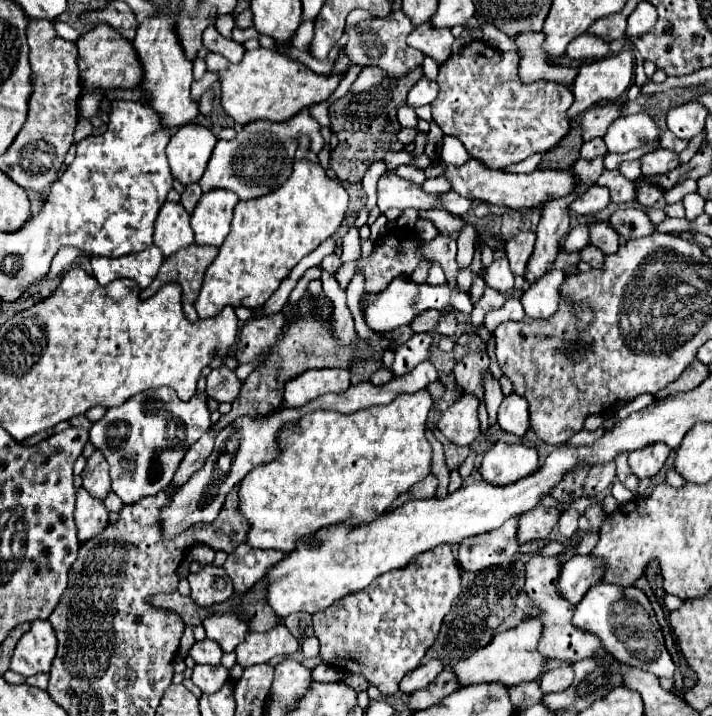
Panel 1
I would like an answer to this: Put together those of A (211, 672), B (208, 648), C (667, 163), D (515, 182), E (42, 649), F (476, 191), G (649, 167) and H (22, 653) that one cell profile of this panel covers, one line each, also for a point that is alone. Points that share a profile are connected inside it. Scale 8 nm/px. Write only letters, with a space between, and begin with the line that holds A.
A
B
C G
D F
E H

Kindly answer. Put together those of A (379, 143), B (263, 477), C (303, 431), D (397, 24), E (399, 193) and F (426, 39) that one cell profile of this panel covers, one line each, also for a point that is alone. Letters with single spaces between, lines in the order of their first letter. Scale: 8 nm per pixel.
A
B C
D
E
F

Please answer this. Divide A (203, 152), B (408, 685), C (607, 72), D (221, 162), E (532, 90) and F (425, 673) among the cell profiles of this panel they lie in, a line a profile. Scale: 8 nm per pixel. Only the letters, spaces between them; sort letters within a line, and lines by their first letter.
A
B F
C
D
E

